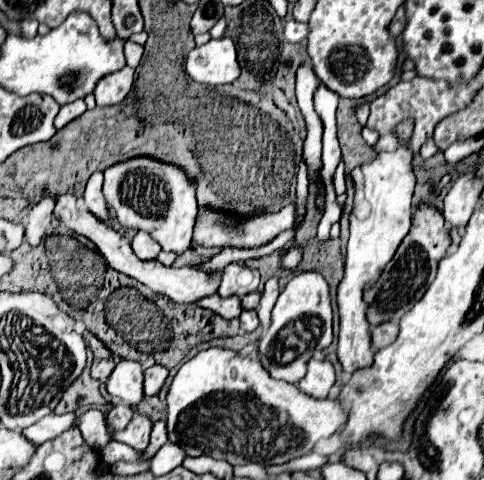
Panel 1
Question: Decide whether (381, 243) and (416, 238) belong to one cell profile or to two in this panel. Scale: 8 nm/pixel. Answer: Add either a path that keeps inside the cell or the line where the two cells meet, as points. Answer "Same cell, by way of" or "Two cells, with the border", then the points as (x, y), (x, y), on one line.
Two cells, with the border (363, 295), (365, 287), (373, 285), (378, 280), (382, 270), (392, 260), (398, 246), (400, 246), (406, 234), (410, 231), (413, 205), (415, 203)

